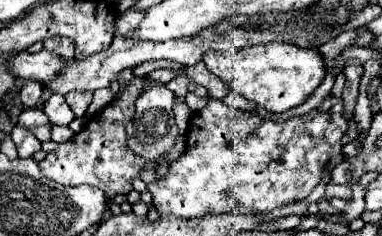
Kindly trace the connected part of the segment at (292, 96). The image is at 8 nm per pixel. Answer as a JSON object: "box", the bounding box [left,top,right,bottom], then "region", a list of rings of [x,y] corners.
{"box":[203,42,327,112],"region":[[[267,42],[233,52],[219,50],[205,54],[203,60],[207,68],[219,78],[223,78],[233,92],[245,96],[257,106],[267,108],[269,112],[285,112],[293,106],[303,104],[327,76],[325,60],[317,50],[303,50],[287,42]]]}

